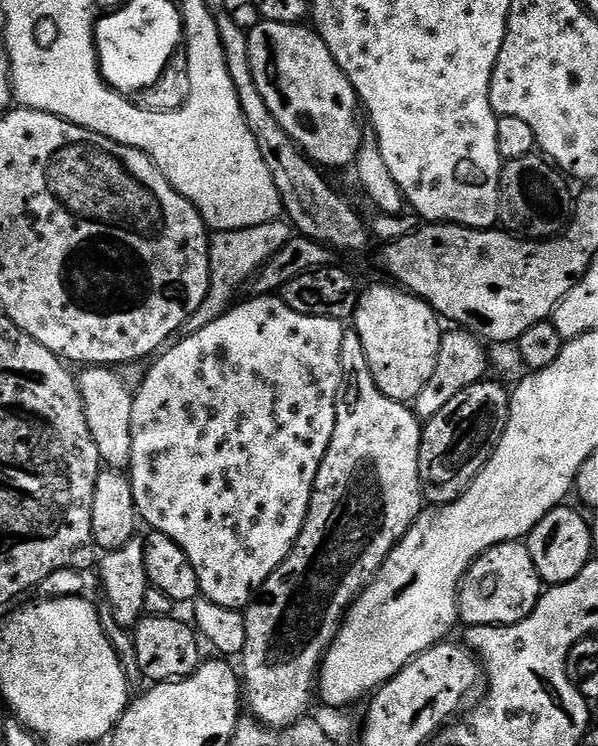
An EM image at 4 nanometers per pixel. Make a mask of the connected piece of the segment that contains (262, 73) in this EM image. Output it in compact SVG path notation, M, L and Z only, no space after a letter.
M261 19L260 24L250 28L248 45L250 46L250 66L258 94L270 106L270 114L278 118L282 130L294 138L294 142L304 151L304 155L321 169L348 168L357 163L362 147L362 105L356 99L356 91L346 74L334 62L326 42L311 27L304 24L283 24L273 20Z

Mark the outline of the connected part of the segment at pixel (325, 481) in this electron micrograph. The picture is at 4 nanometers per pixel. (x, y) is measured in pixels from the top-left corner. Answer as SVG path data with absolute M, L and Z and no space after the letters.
M355 330L345 331L342 338L342 354L340 355L340 389L336 399L334 438L330 438L330 446L322 458L322 466L316 475L314 490L312 491L304 525L294 542L294 546L290 550L290 554L281 562L278 570L274 570L270 574L270 578L266 578L266 582L262 585L259 592L256 593L254 599L249 602L247 608L243 609L242 612L246 630L245 648L242 653L242 660L244 660L244 672L242 668L242 696L246 701L247 711L249 708L253 712L249 713L259 723L267 726L269 729L277 730L276 728L280 728L279 730L287 730L292 725L297 724L299 720L303 720L309 715L308 707L311 706L312 696L314 700L314 693L318 688L320 664L323 662L324 655L327 654L328 648L332 644L332 639L336 636L336 632L344 620L344 613L348 611L352 601L360 595L360 591L370 583L372 577L375 576L382 566L384 559L390 554L390 550L394 550L396 543L411 530L412 523L417 520L422 509L425 507L424 491L420 485L421 431L422 421L407 403L395 400L394 398L386 398L386 394L382 394L382 390L378 390L378 386L370 374L366 350L362 350L362 338L358 338Z

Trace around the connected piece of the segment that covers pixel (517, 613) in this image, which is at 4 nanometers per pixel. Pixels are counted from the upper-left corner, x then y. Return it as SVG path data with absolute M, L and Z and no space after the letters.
M513 542L499 544L483 552L466 570L460 579L460 591L456 593L456 615L459 623L464 626L474 624L517 624L522 622L536 609L542 595L542 581L534 566L534 558L530 558L527 543Z

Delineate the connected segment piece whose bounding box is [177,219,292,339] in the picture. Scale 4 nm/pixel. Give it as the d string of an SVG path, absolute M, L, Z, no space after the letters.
M274 219L260 226L246 227L238 231L215 233L209 241L210 246L210 288L201 306L191 314L177 331L177 337L184 339L197 333L223 316L233 303L233 296L240 282L249 281L253 275L267 264L269 258L276 256L278 250L292 237L291 225L284 220Z

